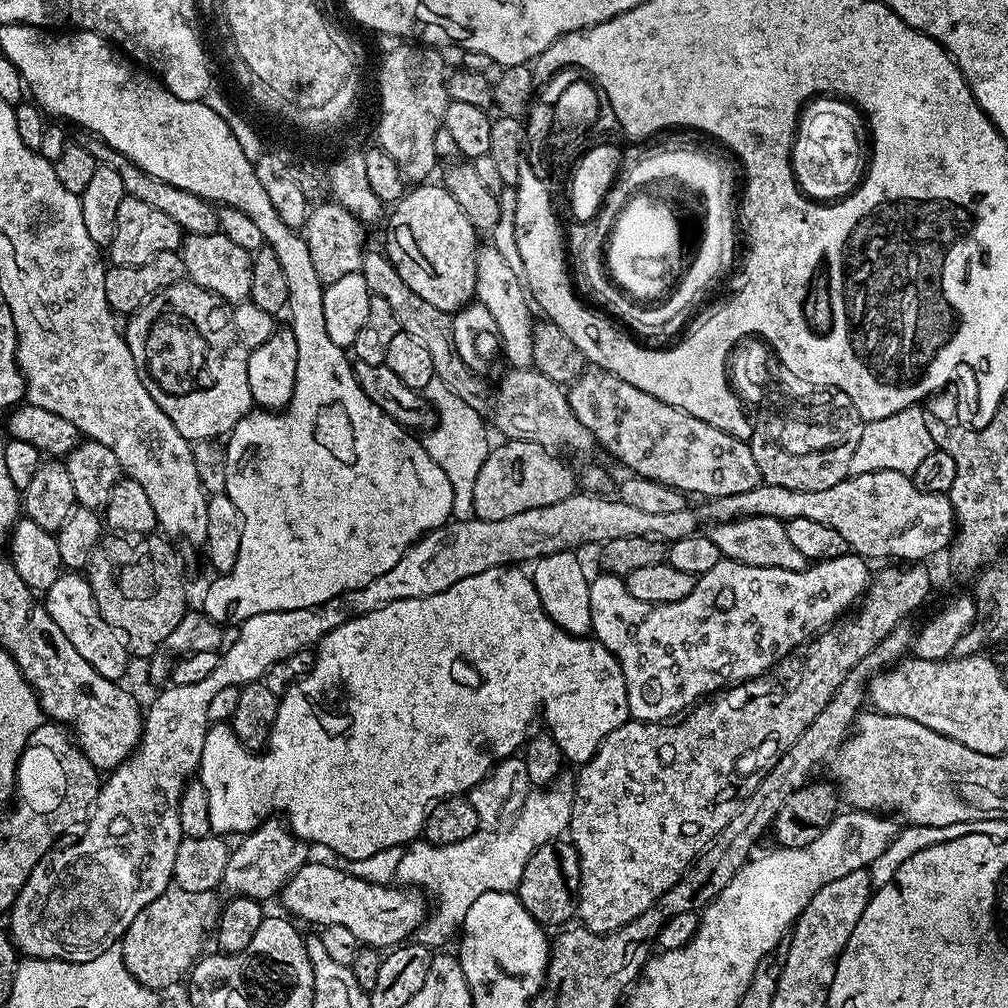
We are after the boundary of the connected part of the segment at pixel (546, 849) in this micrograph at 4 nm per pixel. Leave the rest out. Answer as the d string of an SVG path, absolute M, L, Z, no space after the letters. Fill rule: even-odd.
M561 838L534 850L530 862L526 862L526 870L522 870L515 894L537 922L543 924L545 929L552 930L555 924L567 925L567 920L577 915L579 891L580 859L576 847Z

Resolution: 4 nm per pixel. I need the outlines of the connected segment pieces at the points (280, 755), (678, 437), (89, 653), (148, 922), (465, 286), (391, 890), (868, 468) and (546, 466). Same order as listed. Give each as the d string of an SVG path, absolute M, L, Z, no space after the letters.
M516 566L482 570L482 574L462 578L462 582L454 582L454 586L433 596L390 602L361 616L353 616L342 626L330 630L320 639L315 649L316 661L312 669L301 680L291 684L280 697L272 732L268 736L266 747L259 754L242 746L227 723L213 723L206 734L206 742L202 745L202 758L198 769L198 778L202 786L206 786L206 798L210 798L212 832L247 834L263 821L279 814L281 817L288 816L284 818L297 840L305 841L312 846L321 844L322 847L329 848L332 854L351 860L370 858L370 854L378 854L378 850L407 846L423 833L428 809L437 800L466 794L474 785L482 782L482 778L488 776L499 760L517 755L518 749L530 736L528 727L531 726L539 708L544 711L544 720L548 723L547 731L561 748L563 759L568 762L573 760L576 766L583 766L598 750L606 734L618 730L618 726L622 726L630 718L624 675L620 663L595 638L572 636L569 632L561 630L545 614L542 602L538 598L538 590L532 584L531 575L527 571L520 571L524 570Z
M595 366L589 367L578 379L572 381L567 393L570 410L574 410L578 422L590 430L601 449L604 447L614 459L621 460L629 468L629 473L662 482L685 494L697 492L700 496L712 496L711 498L746 494L762 483L758 462L754 462L749 441L734 438L726 434L726 430L718 430L710 426L710 422L702 422L702 418L694 418L694 414L686 414L646 394L646 390L638 390L638 386L630 386L630 382L614 374Z
M64 570L60 577L50 588L43 593L42 603L44 609L54 618L56 625L62 629L62 634L70 638L74 650L98 670L98 674L107 680L123 681L124 671L128 668L130 653L124 644L124 638L120 633L114 631L102 618L98 610L98 602L94 602L94 594L88 585L87 575L76 570Z
M169 886L150 906L130 922L118 947L122 954L123 968L130 970L138 984L149 990L168 988L185 979L192 971L192 965L201 955L204 931L213 927L218 915L215 891L191 892Z
M424 182L413 190L405 191L391 209L388 220L388 261L394 266L398 278L418 294L425 302L438 306L438 310L455 314L471 304L476 295L476 250L478 233L476 227L462 214L462 206L439 183Z
M305 862L290 879L284 884L278 893L278 900L284 903L283 911L289 917L301 916L308 924L323 926L346 926L346 930L354 933L354 938L360 940L361 945L377 950L391 950L407 941L415 933L416 929L426 919L426 896L423 891L411 886L389 886L387 884L371 884L362 878L354 878L350 873L336 868L335 863L312 864Z
M917 405L907 407L887 418L869 420L860 431L859 444L855 447L851 459L851 475L858 473L894 470L904 475L911 475L928 454L936 450L930 430L926 427L927 413Z
M504 440L493 447L482 462L474 481L473 514L477 520L501 520L522 510L550 506L570 498L578 490L578 476L571 472L555 451L529 440Z

